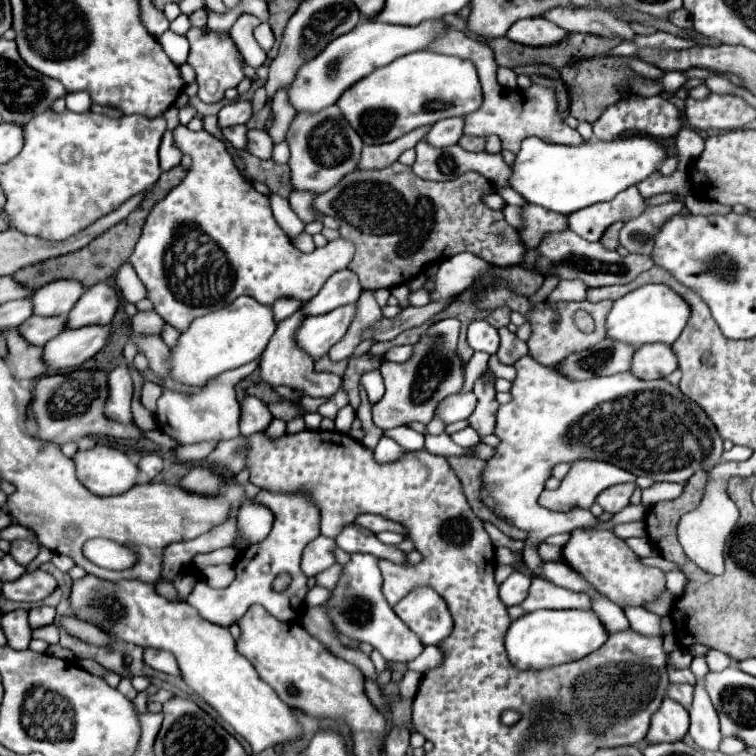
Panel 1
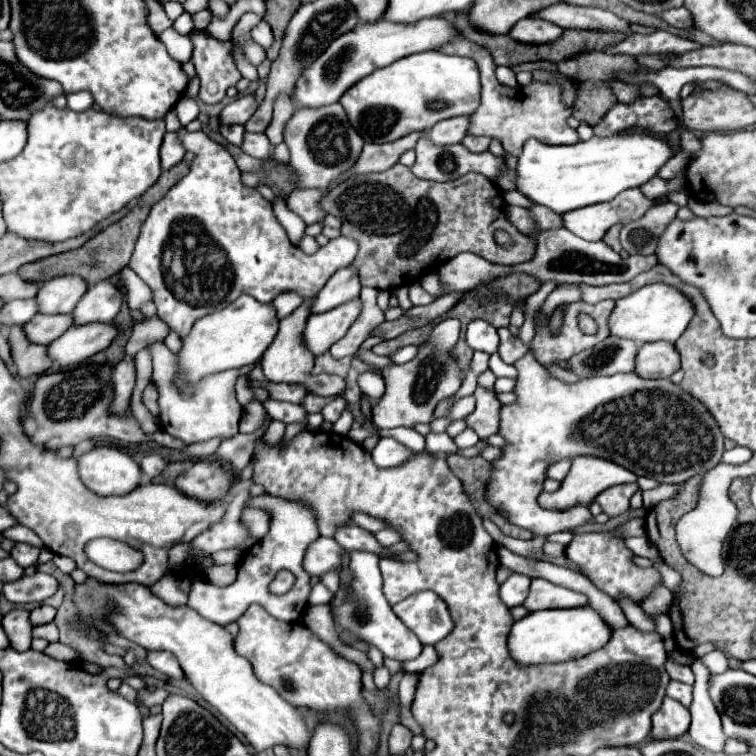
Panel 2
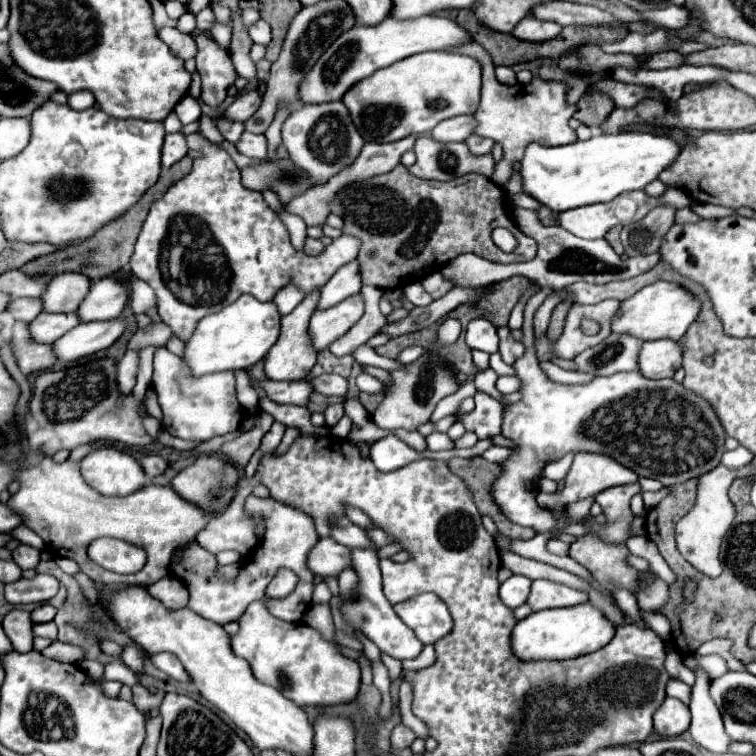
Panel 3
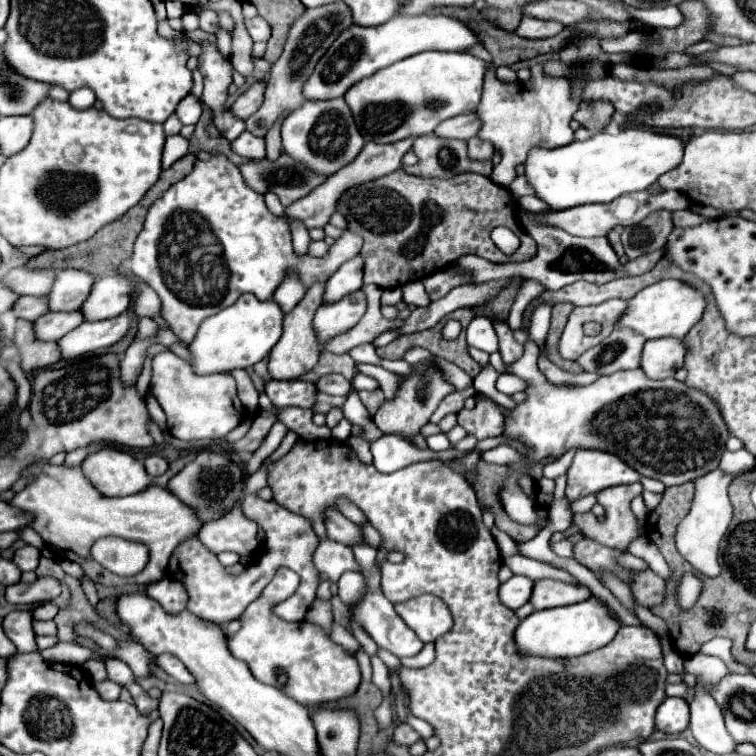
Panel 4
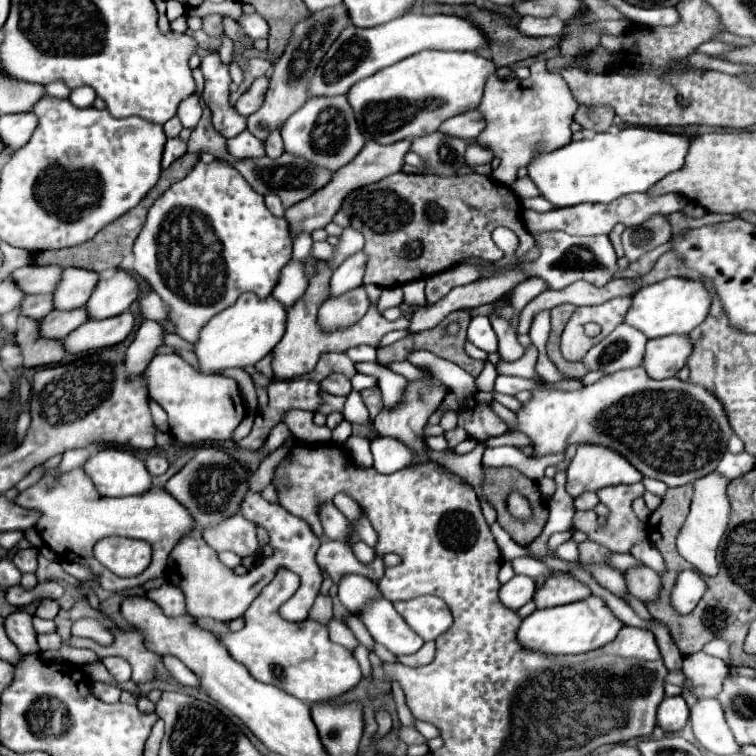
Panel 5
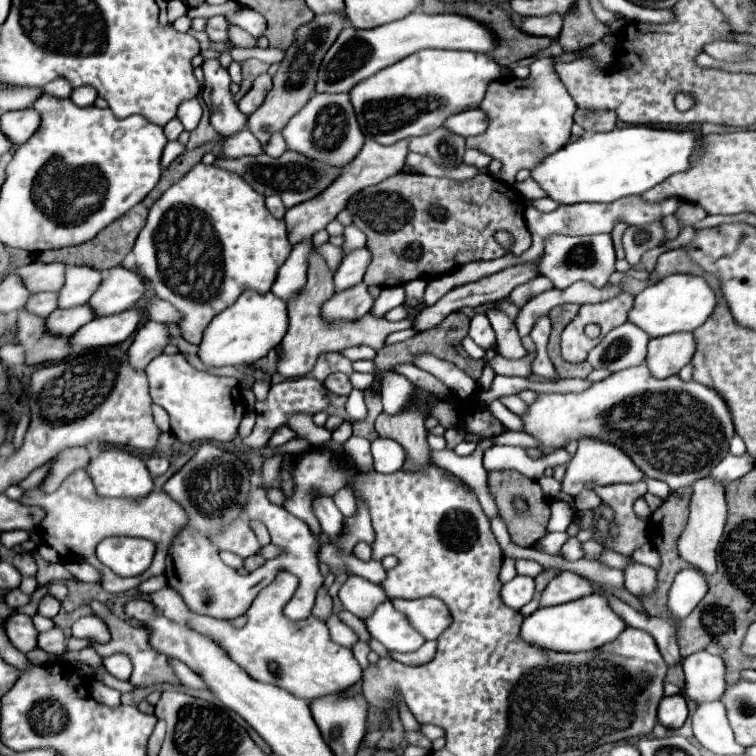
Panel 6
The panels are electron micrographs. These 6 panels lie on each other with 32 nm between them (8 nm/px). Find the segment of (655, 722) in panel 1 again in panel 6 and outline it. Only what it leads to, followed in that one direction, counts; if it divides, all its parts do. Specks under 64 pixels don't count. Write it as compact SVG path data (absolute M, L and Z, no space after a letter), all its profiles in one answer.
M682 694L664 696L658 706L658 722L668 730L678 730L688 718L688 706Z

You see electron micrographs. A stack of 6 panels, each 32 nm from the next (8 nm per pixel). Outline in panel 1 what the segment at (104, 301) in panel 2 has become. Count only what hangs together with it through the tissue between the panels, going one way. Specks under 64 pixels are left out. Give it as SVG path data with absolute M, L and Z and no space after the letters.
M98 282L96 286L88 288L70 310L66 316L66 328L84 328L92 324L106 326L114 318L118 304L120 300L116 290L104 282Z

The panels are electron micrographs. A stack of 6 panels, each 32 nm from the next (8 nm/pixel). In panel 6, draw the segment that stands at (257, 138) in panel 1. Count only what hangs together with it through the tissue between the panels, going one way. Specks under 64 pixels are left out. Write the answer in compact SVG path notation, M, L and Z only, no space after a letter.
M242 130L236 136L226 138L222 152L228 158L242 158L242 156L260 156L264 152L264 148L256 140L256 136L252 136L250 130Z

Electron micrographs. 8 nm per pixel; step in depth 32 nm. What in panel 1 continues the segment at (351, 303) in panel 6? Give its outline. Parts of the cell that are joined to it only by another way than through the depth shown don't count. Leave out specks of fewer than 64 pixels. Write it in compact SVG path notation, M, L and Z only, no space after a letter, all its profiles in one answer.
M350 304L336 308L324 316L304 318L294 334L298 348L304 350L312 360L320 360L348 332L354 312L356 304Z

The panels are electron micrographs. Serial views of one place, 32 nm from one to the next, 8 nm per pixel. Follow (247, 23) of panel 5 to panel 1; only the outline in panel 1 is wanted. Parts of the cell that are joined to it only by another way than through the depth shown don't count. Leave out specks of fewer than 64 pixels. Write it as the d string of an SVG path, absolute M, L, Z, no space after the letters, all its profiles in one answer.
M260 24L256 30L254 30L254 38L256 42L262 46L264 52L268 52L272 46L274 46L274 34L270 30L268 24Z

